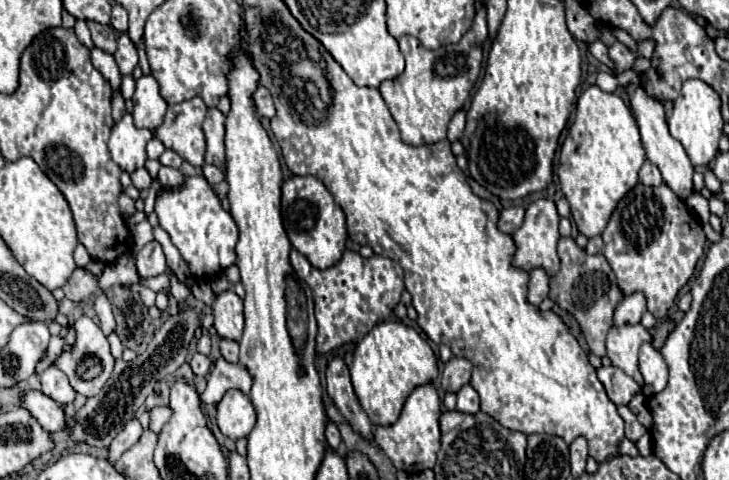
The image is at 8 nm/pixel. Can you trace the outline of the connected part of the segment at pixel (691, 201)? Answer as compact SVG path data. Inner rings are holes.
M694 193L686 199L686 205L696 213L696 217L700 219L700 223L708 223L708 217L710 217L710 209L708 209L708 199L702 197L702 193Z

